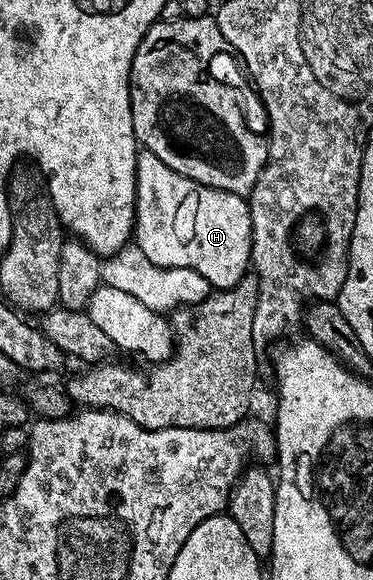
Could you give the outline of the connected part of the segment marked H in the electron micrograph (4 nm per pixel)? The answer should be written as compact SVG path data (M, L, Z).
M146 149L140 150L135 157L135 229L133 232L133 243L141 249L141 253L145 253L145 257L149 257L149 261L153 261L153 265L158 267L188 267L197 273L201 273L201 277L205 277L205 281L211 283L212 288L226 289L235 287L243 280L243 276L248 274L251 267L251 205L244 196L237 193L229 193L221 189L213 189L201 185L197 181L193 181L189 177L185 177L181 173L177 173L173 169L169 169L169 165L165 165L161 161L161 157L157 157L152 151Z

